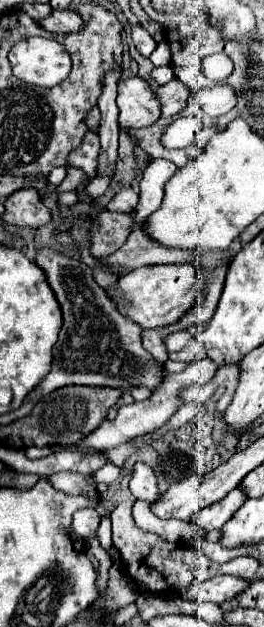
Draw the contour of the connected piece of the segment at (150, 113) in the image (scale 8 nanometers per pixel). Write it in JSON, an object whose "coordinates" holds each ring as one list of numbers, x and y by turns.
{"coordinates":[[128,77,118,83,116,105,120,109,120,125,124,129,150,127,160,117,156,95,140,77]]}

